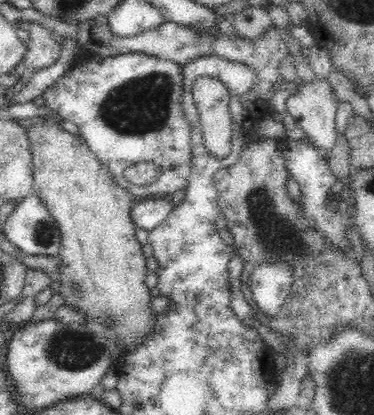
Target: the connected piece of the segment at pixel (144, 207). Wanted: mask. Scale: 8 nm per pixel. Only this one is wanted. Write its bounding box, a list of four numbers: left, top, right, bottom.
[129,198,172,233]

